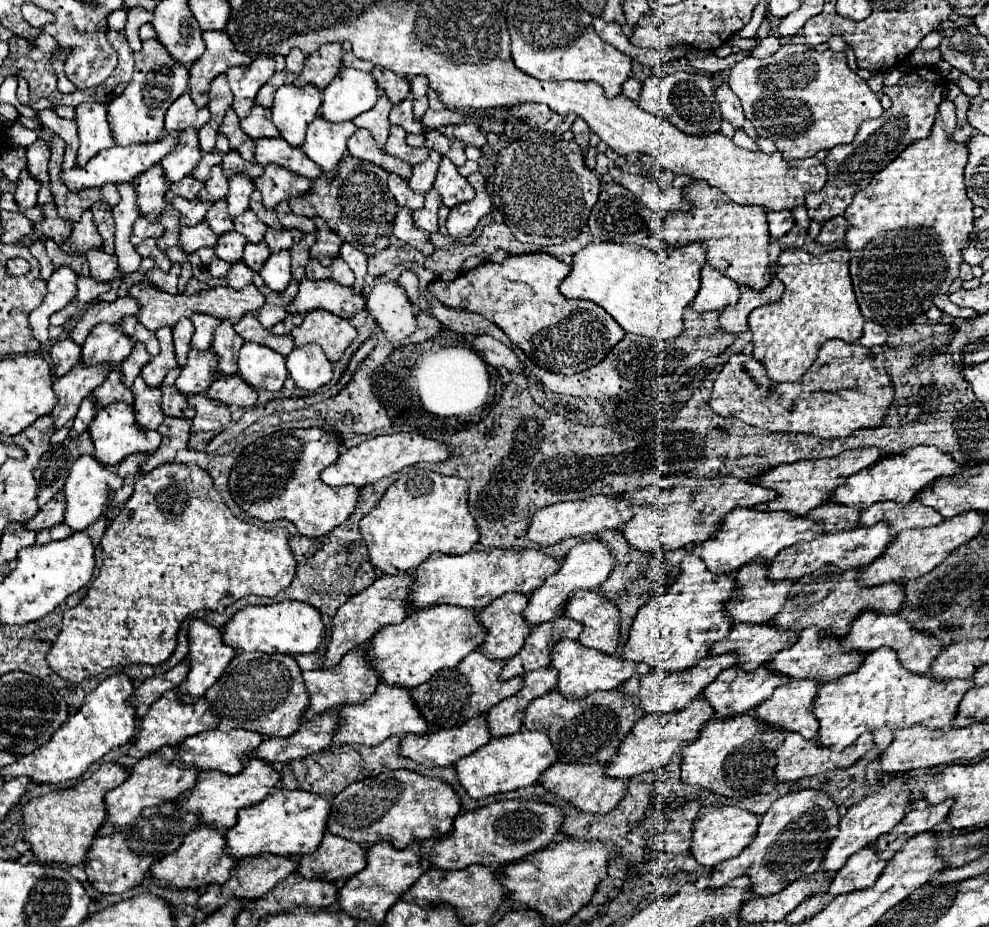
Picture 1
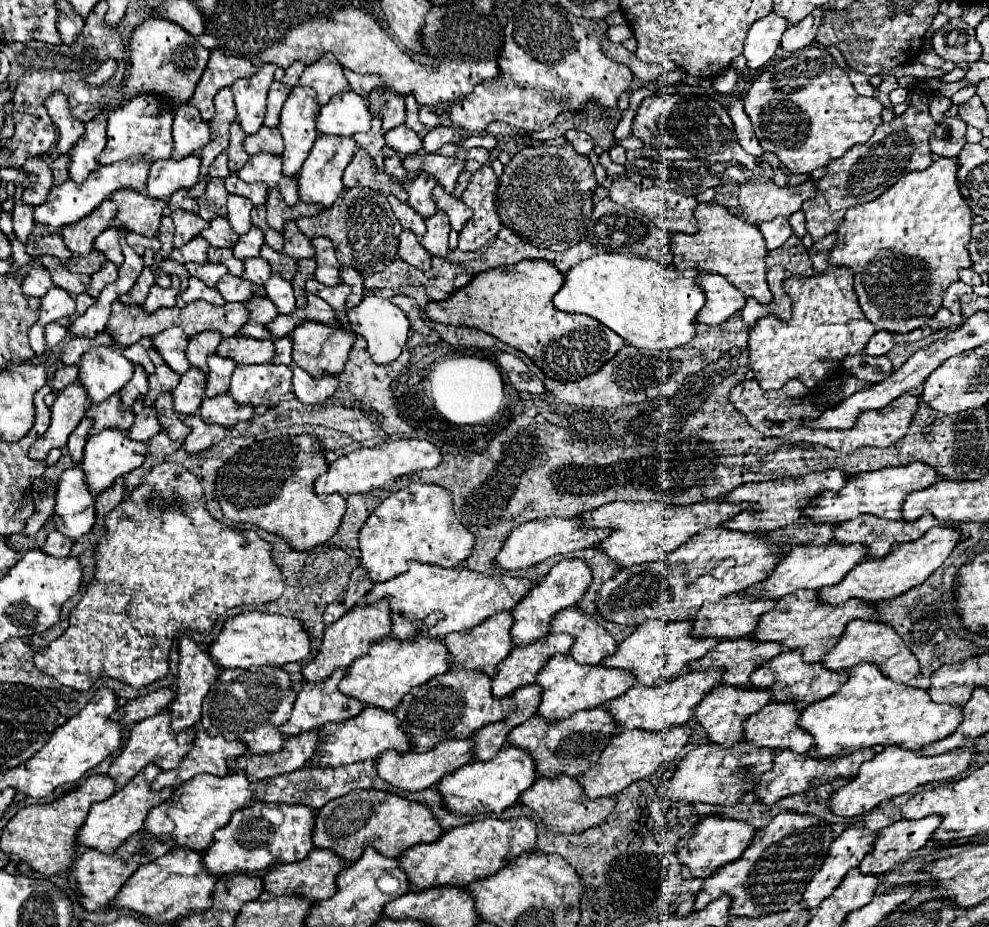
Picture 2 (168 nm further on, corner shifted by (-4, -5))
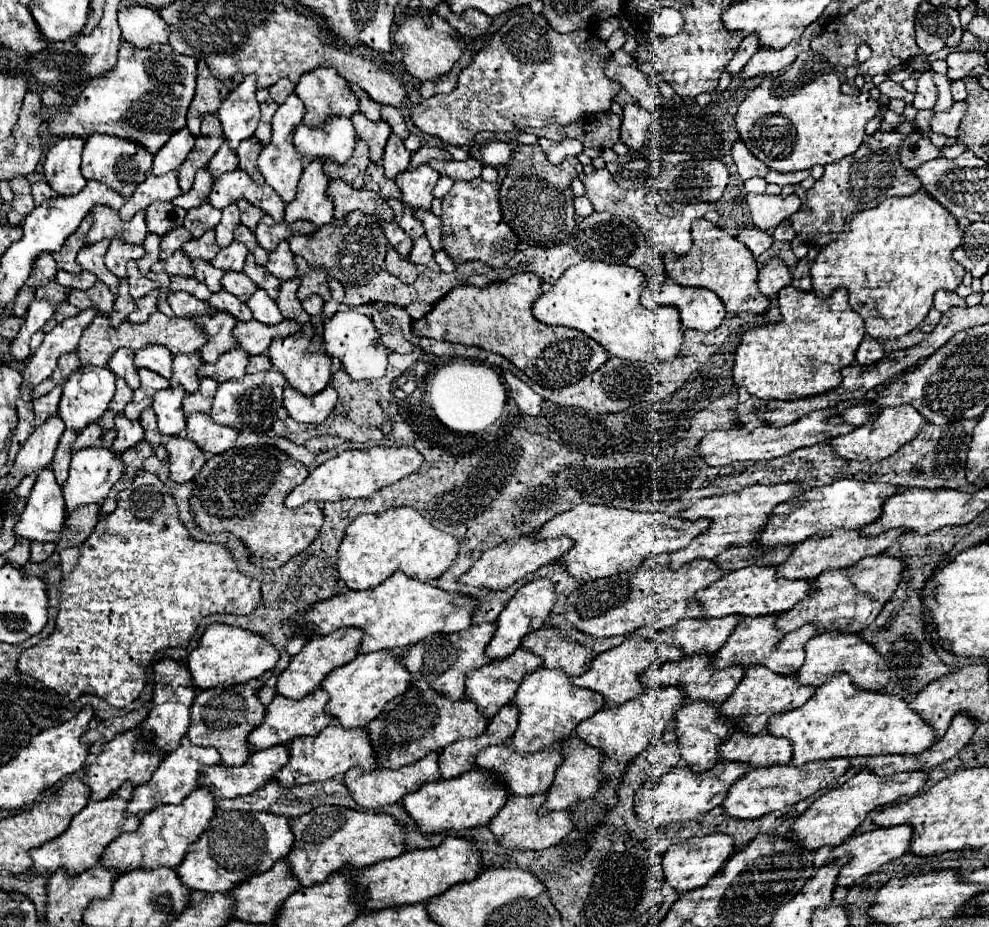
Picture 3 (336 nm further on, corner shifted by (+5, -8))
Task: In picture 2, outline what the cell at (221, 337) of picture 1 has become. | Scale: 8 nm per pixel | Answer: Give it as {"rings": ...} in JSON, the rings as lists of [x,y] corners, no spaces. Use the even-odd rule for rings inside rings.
{"rings":[[[214,354],[208,360],[208,368],[210,368],[210,374],[208,374],[208,380],[206,380],[206,392],[204,394],[208,398],[218,396],[218,394],[226,394],[228,386],[230,386],[230,376],[236,368],[234,362]]]}

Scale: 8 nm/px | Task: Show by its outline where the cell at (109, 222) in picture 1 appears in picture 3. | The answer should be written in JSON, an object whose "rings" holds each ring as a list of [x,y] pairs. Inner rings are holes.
{"rings":[[[103,239],[101,243],[95,243],[95,245],[85,245],[79,255],[77,255],[77,261],[79,265],[85,269],[85,271],[93,271],[97,275],[99,281],[103,281],[113,293],[117,293],[117,287],[119,287],[119,279],[115,275],[109,275],[109,271],[105,271],[105,251],[109,247],[109,241]]]}

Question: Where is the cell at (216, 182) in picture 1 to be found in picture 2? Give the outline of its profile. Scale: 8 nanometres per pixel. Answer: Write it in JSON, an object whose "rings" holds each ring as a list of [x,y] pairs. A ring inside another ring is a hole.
{"rings":[[[212,180],[204,192],[204,196],[198,198],[200,212],[198,216],[204,220],[214,220],[216,216],[226,216],[226,198],[228,192],[224,188],[222,180]]]}

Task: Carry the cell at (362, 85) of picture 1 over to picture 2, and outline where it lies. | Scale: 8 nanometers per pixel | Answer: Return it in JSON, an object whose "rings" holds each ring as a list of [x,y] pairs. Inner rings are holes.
{"rings":[[[350,90],[334,96],[334,100],[320,108],[316,116],[316,130],[320,134],[348,138],[354,136],[356,132],[368,132],[370,120],[372,114],[368,110],[368,102],[354,90]]]}

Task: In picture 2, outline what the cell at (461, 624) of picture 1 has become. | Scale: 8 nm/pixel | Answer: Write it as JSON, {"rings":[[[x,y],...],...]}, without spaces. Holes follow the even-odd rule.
{"rings":[[[422,636],[422,640],[414,642],[400,642],[394,638],[378,640],[370,646],[370,652],[358,660],[354,660],[352,666],[346,668],[342,682],[338,688],[356,700],[360,700],[366,706],[376,706],[382,710],[392,710],[402,700],[410,688],[416,688],[424,684],[426,680],[448,672],[450,664],[446,662],[446,646],[442,640],[430,640],[430,636]]]}

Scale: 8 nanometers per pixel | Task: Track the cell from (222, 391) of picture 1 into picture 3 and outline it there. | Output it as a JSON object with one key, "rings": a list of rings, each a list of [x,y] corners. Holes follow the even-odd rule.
{"rings":[[[193,413],[187,417],[187,439],[195,441],[203,451],[207,453],[223,453],[235,445],[239,431],[233,431],[233,427],[221,427],[219,423],[213,423],[207,413]]]}

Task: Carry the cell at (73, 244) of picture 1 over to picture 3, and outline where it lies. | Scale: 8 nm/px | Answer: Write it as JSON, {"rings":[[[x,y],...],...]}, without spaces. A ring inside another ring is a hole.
{"rings":[[[57,271],[55,281],[61,283],[63,287],[67,287],[67,289],[89,289],[89,287],[95,285],[97,277],[89,271],[81,271],[77,275],[69,275],[69,271]]]}

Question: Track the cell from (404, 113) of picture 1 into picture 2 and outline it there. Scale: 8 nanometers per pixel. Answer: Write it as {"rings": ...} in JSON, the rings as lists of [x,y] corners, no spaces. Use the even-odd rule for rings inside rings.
{"rings":[[[404,124],[398,126],[398,128],[394,128],[394,130],[390,130],[390,132],[386,132],[384,138],[386,138],[386,144],[392,150],[396,150],[402,160],[406,156],[410,156],[410,154],[416,154],[422,148],[420,136],[414,130],[410,130],[408,126],[404,126]]]}

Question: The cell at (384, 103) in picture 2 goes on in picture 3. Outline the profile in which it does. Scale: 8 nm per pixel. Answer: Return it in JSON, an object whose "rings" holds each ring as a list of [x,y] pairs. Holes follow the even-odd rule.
{"rings":[[[357,111],[357,115],[353,115],[351,119],[353,119],[353,125],[355,125],[357,135],[369,143],[371,161],[373,163],[381,163],[387,137],[391,135],[389,123],[383,121],[383,119],[381,121],[369,121],[361,111]]]}

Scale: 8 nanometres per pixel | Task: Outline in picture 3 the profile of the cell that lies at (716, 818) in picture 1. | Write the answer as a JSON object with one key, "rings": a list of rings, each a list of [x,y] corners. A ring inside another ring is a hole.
{"rings":[[[703,835],[703,837],[691,837],[683,843],[671,845],[663,855],[663,873],[665,881],[677,889],[679,893],[691,891],[697,887],[707,885],[707,881],[727,863],[727,859],[735,853],[735,843],[729,839],[729,835]]]}

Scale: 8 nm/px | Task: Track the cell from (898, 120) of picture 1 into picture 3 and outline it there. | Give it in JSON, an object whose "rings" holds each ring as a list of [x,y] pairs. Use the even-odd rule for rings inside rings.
{"rings":[[[877,131],[865,137],[865,143],[861,143],[861,147],[853,155],[827,163],[823,177],[817,179],[815,185],[807,191],[807,201],[803,203],[803,207],[789,219],[797,237],[809,241],[809,245],[813,247],[825,247],[829,243],[829,237],[839,233],[841,225],[851,213],[871,209],[887,197],[911,195],[921,189],[921,181],[917,179],[917,175],[901,167],[899,149],[903,141],[905,135],[897,131]]]}

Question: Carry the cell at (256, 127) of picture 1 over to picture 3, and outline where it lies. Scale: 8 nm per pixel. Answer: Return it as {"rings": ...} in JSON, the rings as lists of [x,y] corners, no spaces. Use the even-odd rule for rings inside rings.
{"rings":[[[249,137],[249,139],[241,141],[241,145],[239,145],[239,149],[237,149],[239,169],[247,171],[247,173],[251,175],[251,179],[257,181],[257,183],[263,183],[261,173],[257,171],[257,155],[261,153],[261,149],[263,149],[263,145],[261,145],[261,141],[255,139],[255,137]]]}

